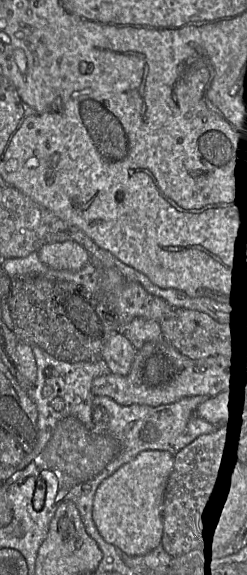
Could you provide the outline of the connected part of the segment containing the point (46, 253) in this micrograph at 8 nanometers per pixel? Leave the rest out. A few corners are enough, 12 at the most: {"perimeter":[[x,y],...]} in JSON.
{"perimeter":[[72,240],[45,244],[37,253],[56,270],[78,271],[89,263]]}

